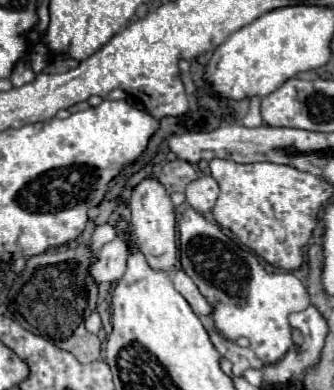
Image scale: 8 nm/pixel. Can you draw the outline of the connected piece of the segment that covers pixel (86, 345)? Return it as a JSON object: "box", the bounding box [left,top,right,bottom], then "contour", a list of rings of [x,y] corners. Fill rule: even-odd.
{"box":[62,325,100,361],"contour":[[[78,325],[76,331],[62,343],[66,351],[70,351],[78,361],[96,361],[100,357],[100,339]]]}

